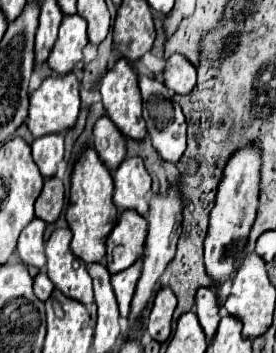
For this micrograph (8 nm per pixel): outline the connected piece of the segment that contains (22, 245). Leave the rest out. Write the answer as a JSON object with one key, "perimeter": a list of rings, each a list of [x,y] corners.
{"perimeter":[[[34,218],[20,234],[18,238],[18,256],[24,264],[34,266],[42,270],[46,266],[46,256],[44,256],[44,228],[46,224],[38,218]]]}

